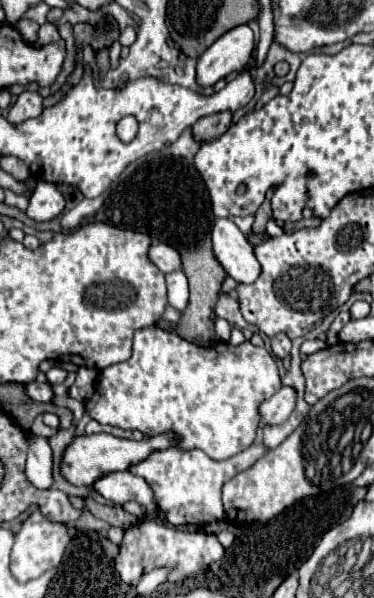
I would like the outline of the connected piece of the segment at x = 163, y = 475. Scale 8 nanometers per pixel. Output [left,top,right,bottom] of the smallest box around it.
[129,444,267,526]

